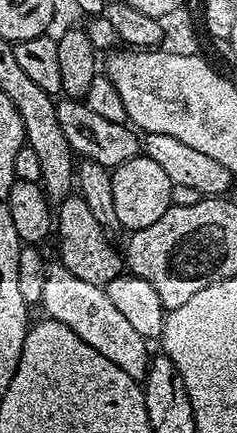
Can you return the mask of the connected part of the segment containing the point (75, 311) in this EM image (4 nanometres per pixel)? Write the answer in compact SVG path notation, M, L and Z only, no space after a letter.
M53 262L47 268L40 305L52 321L63 323L65 328L77 332L77 336L81 336L89 348L101 352L105 360L113 360L121 372L129 372L129 376L136 380L146 379L152 360L152 355L147 354L148 339L143 338L141 332L129 324L129 320L125 320L125 315L109 300L104 287L77 280L77 276L73 276L62 263Z

